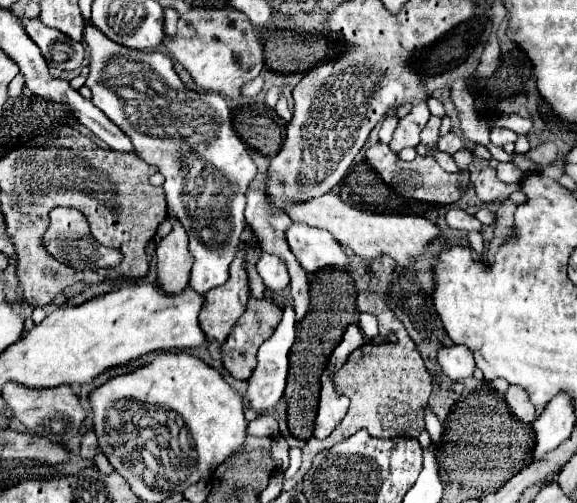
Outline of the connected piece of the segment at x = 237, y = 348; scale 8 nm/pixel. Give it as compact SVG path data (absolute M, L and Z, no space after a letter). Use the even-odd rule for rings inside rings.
M249 298L249 302L247 302L247 310L245 310L245 314L237 320L237 324L233 326L233 330L231 330L231 334L229 334L229 338L223 342L223 346L221 346L221 352L223 352L223 366L229 370L229 374L233 376L233 378L237 378L237 380L247 380L249 376L251 376L251 372L253 372L253 368L255 368L255 356L257 356L257 350L259 350L259 346L275 332L275 328L277 328L277 324L281 322L281 314L283 314L283 310L275 304L275 302L271 302L271 300L267 300L267 298L263 298L263 300L257 300L257 298Z

